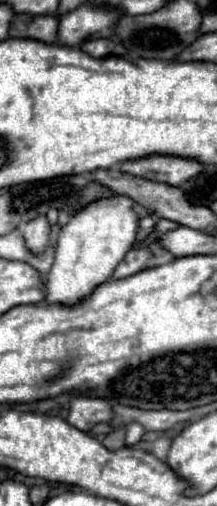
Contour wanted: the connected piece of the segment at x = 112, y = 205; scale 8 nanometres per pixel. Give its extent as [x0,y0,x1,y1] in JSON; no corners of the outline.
[46,195,140,305]

